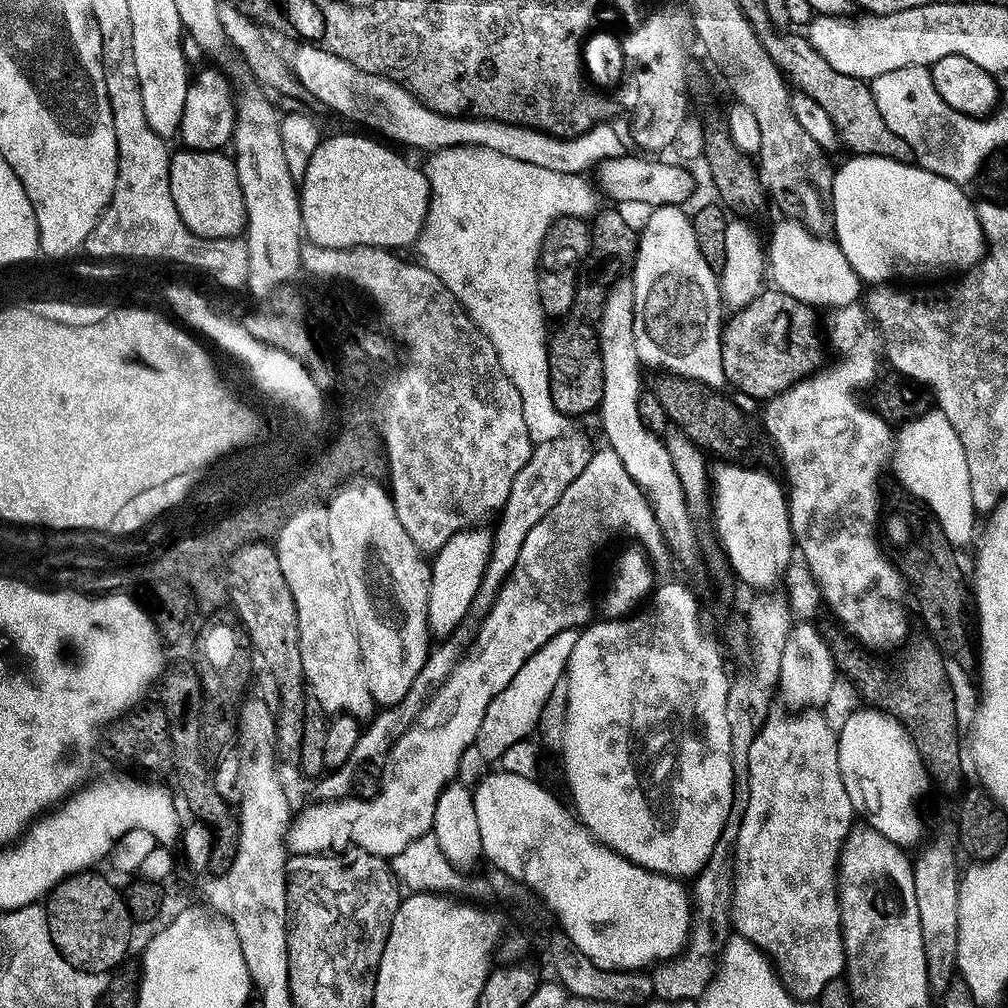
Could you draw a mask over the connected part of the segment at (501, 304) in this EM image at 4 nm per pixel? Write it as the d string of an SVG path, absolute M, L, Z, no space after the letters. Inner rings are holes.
M482 146L439 148L426 160L422 171L428 180L428 213L420 239L414 245L415 251L420 251L419 263L452 291L469 318L490 338L506 378L514 382L514 390L522 398L522 418L526 418L526 430L532 441L540 444L557 439L565 435L566 418L554 406L548 385L550 327L540 304L540 247L550 226L560 217L588 218L597 211L597 189L587 175L579 172L562 174L558 170L546 170L534 166L534 162L521 162Z

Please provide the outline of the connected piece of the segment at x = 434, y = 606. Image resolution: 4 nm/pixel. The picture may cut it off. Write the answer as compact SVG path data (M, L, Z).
M487 527L469 528L467 532L454 534L434 553L430 560L430 579L428 581L428 630L433 637L451 636L458 625L469 619L474 602L474 594L478 594L478 586L484 577L488 559L492 553L494 539Z

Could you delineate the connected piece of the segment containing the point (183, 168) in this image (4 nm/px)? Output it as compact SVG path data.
M186 147L179 151L170 156L170 198L174 198L182 222L204 240L239 237L247 229L248 214L235 159L223 151L193 152Z

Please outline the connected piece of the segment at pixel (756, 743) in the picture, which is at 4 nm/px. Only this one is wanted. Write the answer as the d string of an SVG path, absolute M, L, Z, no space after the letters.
M772 710L768 719L757 731L750 745L748 800L742 808L744 817L738 820L739 828L736 836L735 876L733 878L731 927L735 935L746 938L755 948L760 949L772 962L777 976L783 982L791 996L798 1000L815 1001L826 990L831 980L841 979L846 968L844 954L844 936L840 933L840 894L838 891L838 869L842 863L842 849L845 847L849 832L853 831L852 816L854 809L846 794L846 786L842 782L842 770L838 766L838 735L835 727L828 725L828 720L820 710L800 710L795 714L787 711Z

